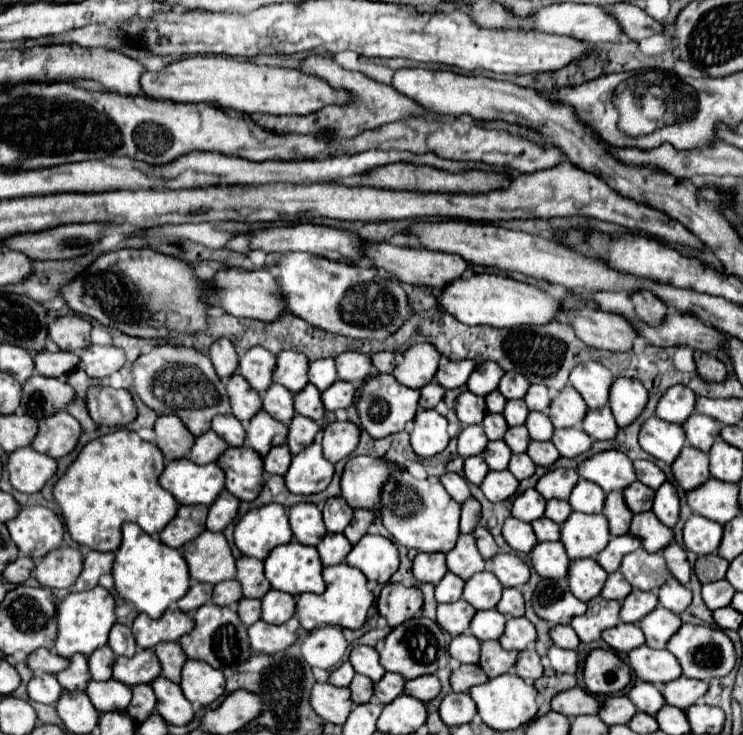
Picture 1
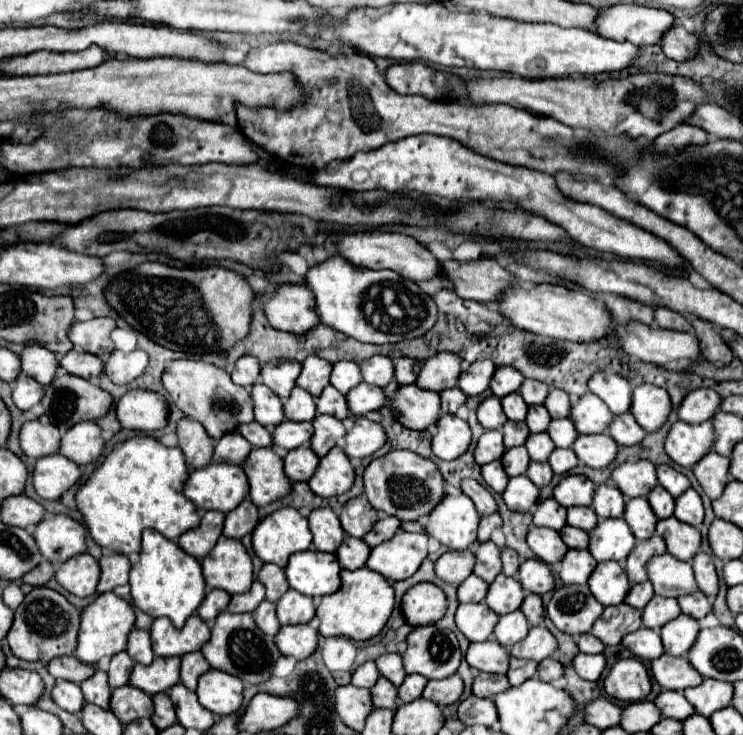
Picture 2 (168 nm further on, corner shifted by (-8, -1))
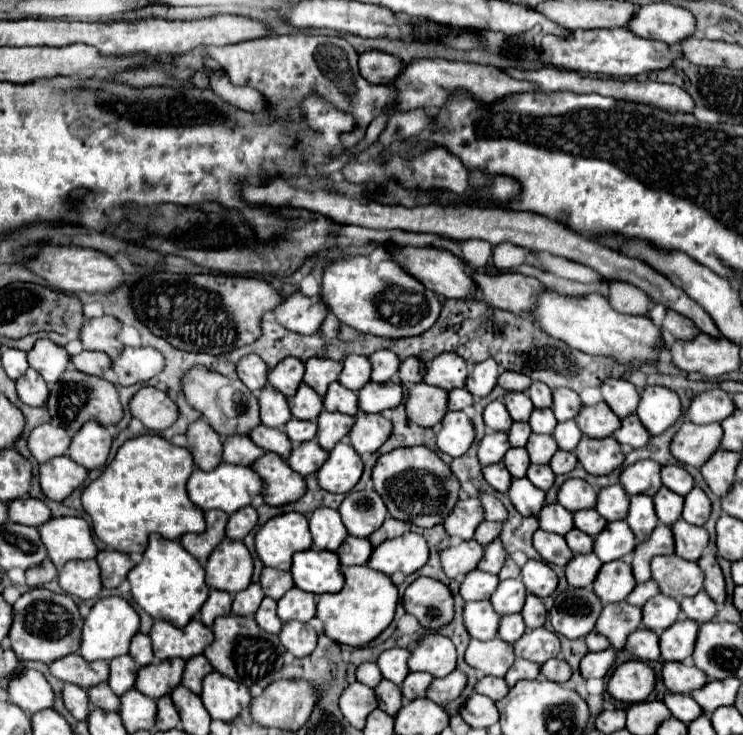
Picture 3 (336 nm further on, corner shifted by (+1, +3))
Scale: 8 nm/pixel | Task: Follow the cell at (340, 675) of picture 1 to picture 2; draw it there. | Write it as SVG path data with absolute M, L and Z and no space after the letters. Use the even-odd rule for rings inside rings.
M365 662L363 666L359 666L359 668L353 672L351 684L359 686L359 688L371 688L371 686L375 686L377 678L379 678L379 670L377 670L375 662Z

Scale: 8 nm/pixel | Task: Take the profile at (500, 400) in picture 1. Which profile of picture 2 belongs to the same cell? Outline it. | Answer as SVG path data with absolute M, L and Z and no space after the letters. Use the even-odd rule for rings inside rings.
M519 392L507 394L505 398L501 398L501 404L503 404L503 410L505 410L505 414L507 414L509 420L525 420L525 416L527 416L527 404L523 402L523 398L521 398Z

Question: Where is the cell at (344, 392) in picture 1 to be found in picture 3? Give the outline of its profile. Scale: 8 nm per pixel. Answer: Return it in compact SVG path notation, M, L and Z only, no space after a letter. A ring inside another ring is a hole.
M368 382L358 392L358 408L362 412L382 412L386 408L394 408L402 402L402 388L400 382Z

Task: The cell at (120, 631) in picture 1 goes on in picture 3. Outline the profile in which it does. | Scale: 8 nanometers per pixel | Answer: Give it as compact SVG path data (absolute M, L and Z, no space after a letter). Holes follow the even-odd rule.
M142 632L134 634L134 638L132 638L132 642L130 642L130 652L128 652L128 654L134 658L134 662L136 662L138 666L150 664L152 658L154 658L150 638L148 638L146 634L142 634Z

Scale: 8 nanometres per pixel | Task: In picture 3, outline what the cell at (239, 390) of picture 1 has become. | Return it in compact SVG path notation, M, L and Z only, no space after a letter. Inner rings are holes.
M266 384L260 390L258 404L260 404L260 420L264 426L282 428L292 416L284 394L278 394L278 390L274 390L270 384Z

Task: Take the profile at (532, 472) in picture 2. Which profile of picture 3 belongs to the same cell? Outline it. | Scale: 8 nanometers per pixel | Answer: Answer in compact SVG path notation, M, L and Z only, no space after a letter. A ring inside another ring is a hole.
M530 464L526 478L540 490L548 490L554 482L554 472L548 466L538 466L538 464Z

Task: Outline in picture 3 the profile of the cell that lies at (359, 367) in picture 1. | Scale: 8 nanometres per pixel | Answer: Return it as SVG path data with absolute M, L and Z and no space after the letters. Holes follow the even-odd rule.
M378 350L372 356L368 356L368 360L372 364L372 374L370 374L372 382L388 382L398 372L400 366L398 356L390 350Z

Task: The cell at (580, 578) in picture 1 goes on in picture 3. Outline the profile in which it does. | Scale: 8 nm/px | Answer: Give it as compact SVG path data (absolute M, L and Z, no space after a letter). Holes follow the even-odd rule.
M614 560L614 562L602 564L602 568L594 578L592 588L594 588L594 594L602 598L604 604L610 604L610 602L622 602L626 594L630 594L634 584L636 582L634 582L630 564L624 560Z

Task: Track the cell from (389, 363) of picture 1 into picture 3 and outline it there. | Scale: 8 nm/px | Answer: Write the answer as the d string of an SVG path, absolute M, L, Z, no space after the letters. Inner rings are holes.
M410 356L410 358L406 358L406 360L400 362L398 378L402 382L410 382L410 384L422 382L422 374L424 374L424 364L420 360L416 360L414 356Z

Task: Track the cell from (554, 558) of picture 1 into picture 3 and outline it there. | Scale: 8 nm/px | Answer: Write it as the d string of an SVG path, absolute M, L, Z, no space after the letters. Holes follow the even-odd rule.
M592 552L590 554L574 554L572 560L564 568L566 580L574 588L590 586L594 582L594 574L598 574L600 566L602 566L602 562L598 562L598 558L594 558Z

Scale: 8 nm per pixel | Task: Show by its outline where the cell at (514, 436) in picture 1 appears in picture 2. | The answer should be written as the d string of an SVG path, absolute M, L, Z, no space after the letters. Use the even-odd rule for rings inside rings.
M531 434L525 442L525 448L529 450L529 456L531 460L537 460L537 462L545 462L551 454L551 450L555 450L555 444L551 442L549 434Z

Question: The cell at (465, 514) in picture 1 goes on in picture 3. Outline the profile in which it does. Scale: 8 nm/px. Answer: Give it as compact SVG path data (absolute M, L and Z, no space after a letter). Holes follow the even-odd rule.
M484 520L484 522L476 528L476 532L474 532L474 540L480 542L482 546L486 546L486 544L490 544L494 538L498 538L500 530L502 530L502 522L488 522L488 520Z

